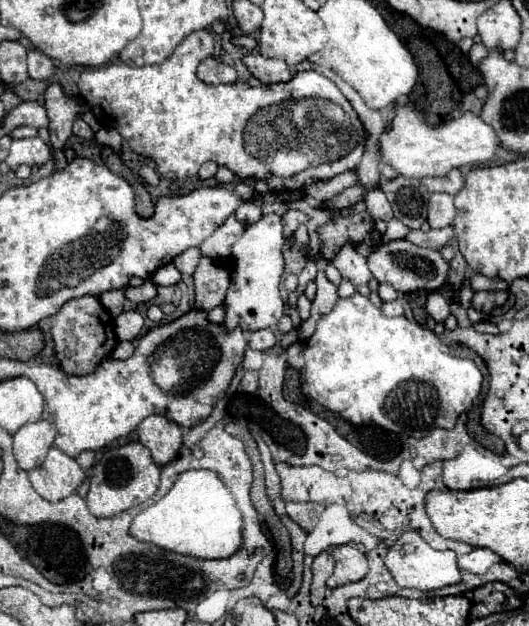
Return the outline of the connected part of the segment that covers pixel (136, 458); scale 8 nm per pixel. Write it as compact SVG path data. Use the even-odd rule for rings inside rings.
M130 442L120 448L112 448L92 468L92 482L86 496L86 504L96 518L112 518L132 506L150 500L160 486L160 468L154 464L150 450L140 442Z

